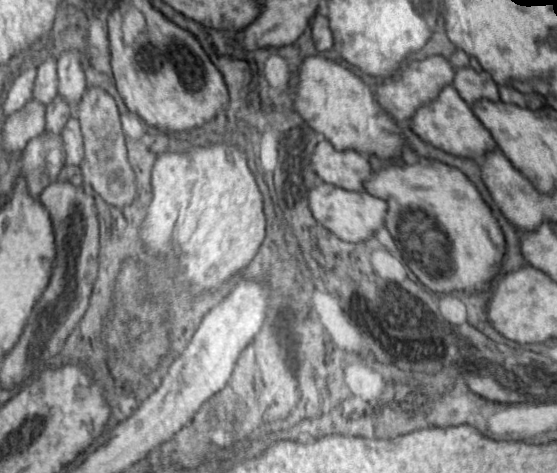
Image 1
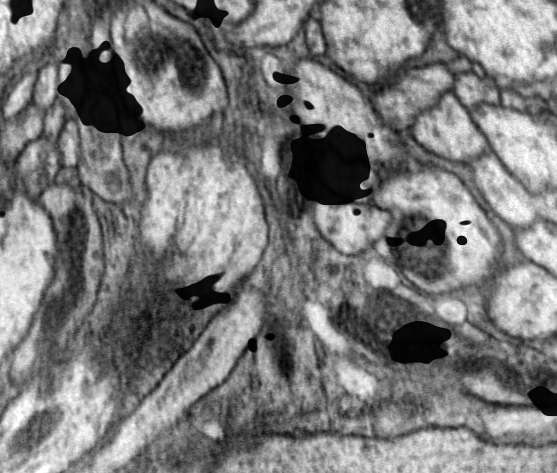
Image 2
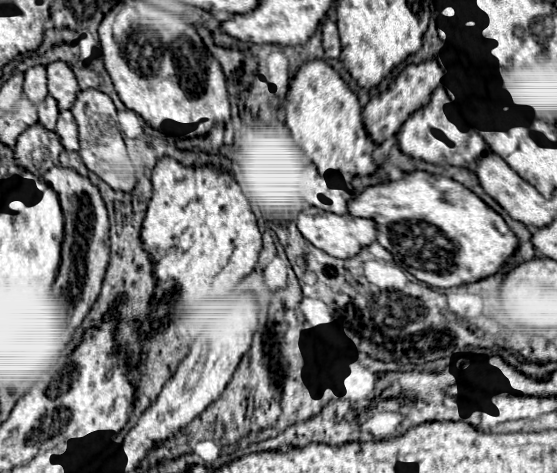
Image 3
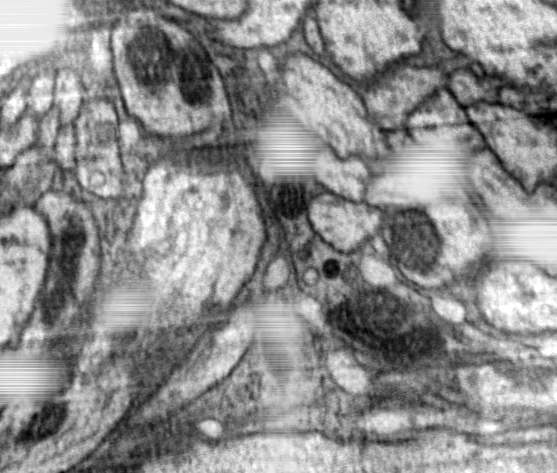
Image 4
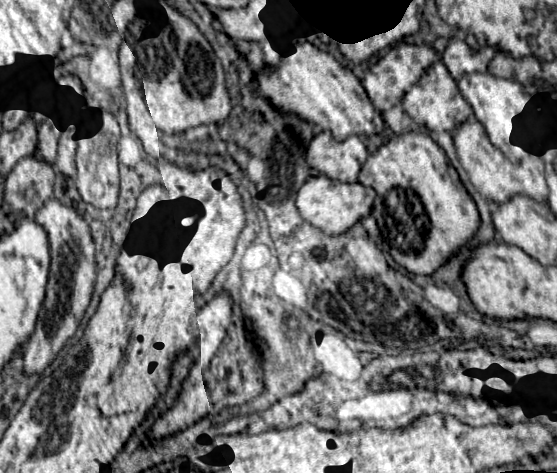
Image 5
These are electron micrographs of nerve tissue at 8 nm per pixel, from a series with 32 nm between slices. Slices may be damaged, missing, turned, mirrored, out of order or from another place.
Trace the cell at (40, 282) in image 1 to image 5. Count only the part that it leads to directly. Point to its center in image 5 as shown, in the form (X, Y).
(10, 291)

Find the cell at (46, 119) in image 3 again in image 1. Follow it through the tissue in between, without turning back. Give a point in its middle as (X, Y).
(57, 113)

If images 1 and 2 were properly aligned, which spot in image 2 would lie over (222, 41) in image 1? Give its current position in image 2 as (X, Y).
(222, 34)

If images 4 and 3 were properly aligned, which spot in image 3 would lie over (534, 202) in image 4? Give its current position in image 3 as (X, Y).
(551, 206)

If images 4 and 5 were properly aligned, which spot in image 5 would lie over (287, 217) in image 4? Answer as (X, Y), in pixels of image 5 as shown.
(274, 206)

